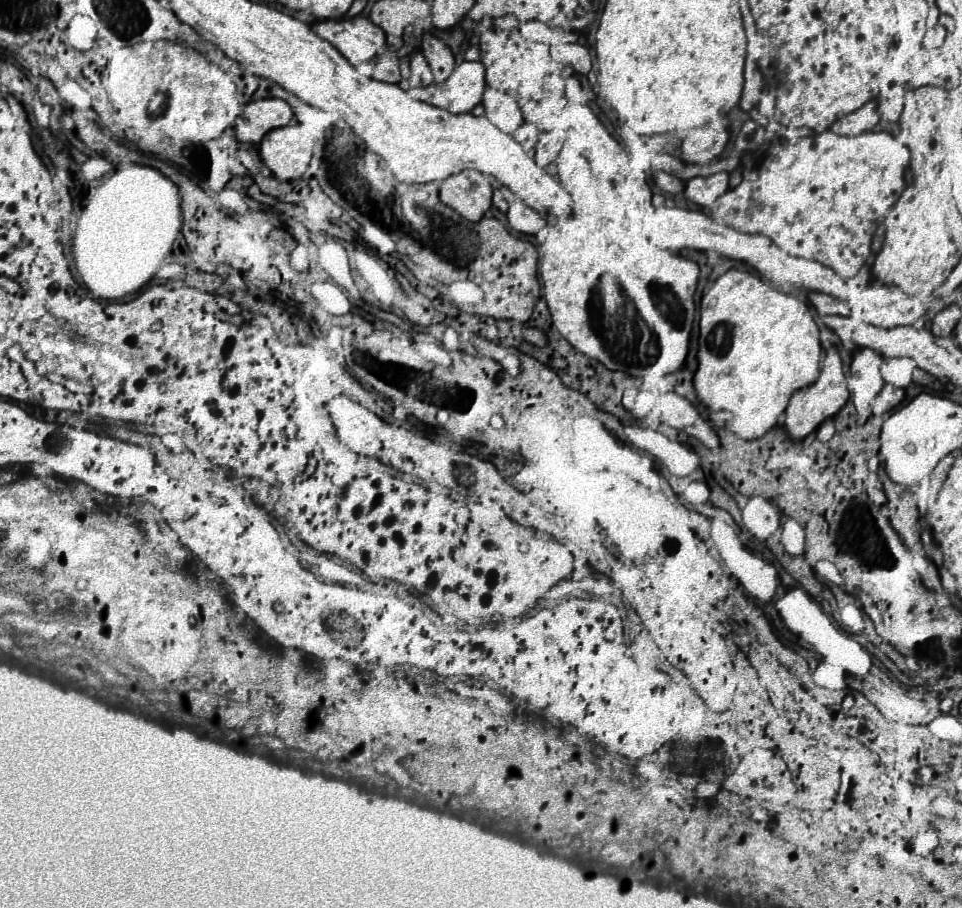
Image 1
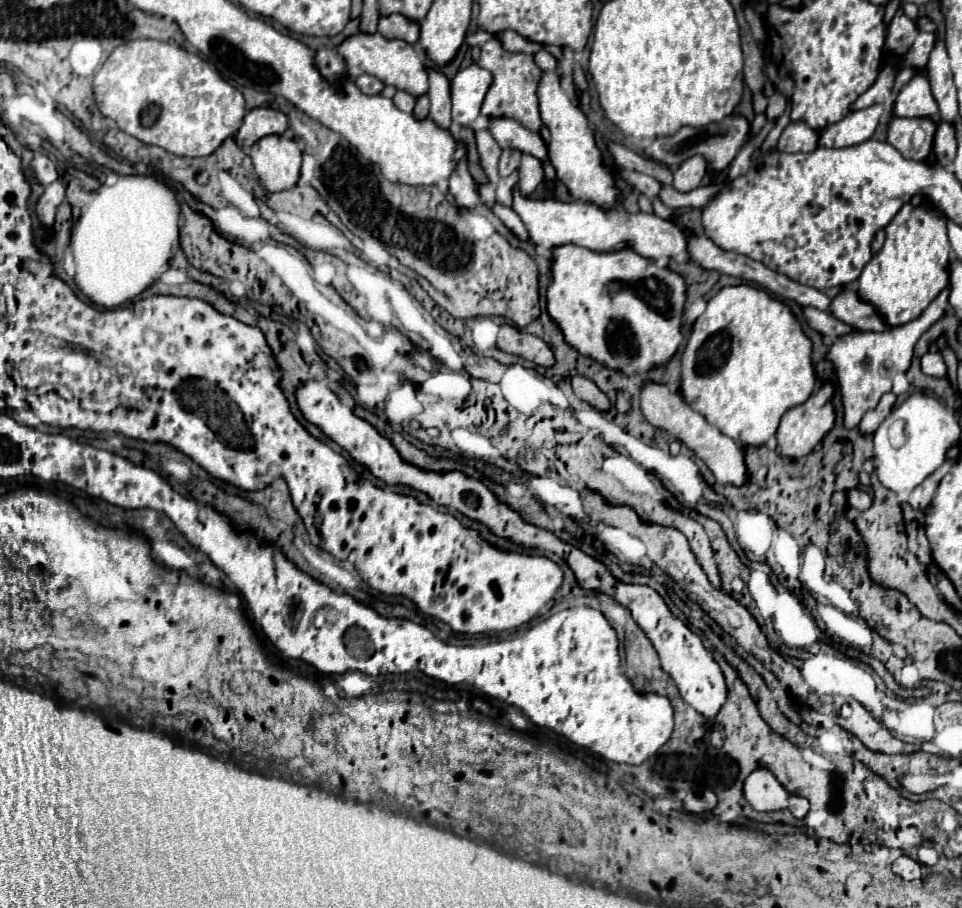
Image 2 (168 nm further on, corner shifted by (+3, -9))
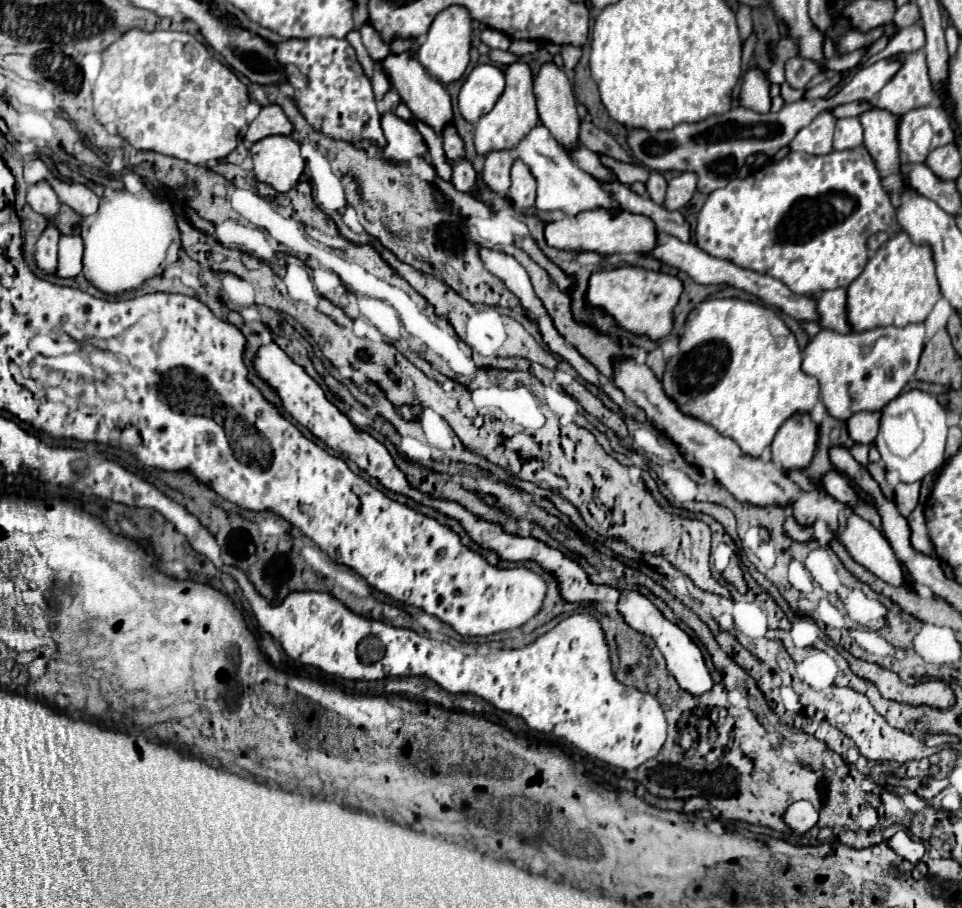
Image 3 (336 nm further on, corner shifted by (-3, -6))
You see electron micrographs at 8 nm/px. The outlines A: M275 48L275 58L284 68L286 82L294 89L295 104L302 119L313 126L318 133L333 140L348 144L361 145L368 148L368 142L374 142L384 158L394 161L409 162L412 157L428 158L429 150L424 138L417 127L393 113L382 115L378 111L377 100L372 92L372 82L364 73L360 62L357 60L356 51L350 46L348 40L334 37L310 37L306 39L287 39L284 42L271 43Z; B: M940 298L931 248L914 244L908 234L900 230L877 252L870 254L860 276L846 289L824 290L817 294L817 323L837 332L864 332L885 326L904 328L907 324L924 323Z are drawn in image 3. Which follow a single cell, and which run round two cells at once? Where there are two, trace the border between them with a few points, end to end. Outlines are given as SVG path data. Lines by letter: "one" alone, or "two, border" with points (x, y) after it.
A: two, border (383, 115), (380, 119), (380, 124), (386, 143), (378, 150)
B: two, border (846, 289), (846, 318), (851, 330)

